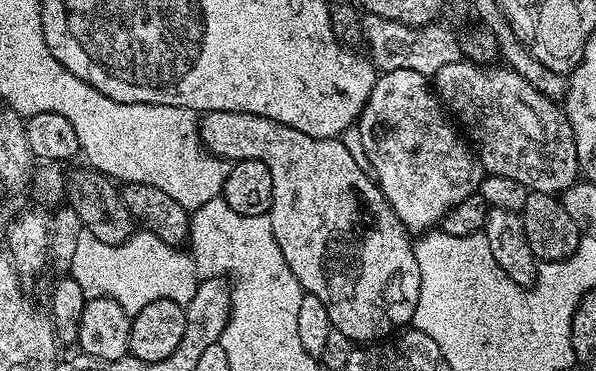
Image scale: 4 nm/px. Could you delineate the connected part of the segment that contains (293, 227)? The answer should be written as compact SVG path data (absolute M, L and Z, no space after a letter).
M247 112L205 113L200 120L200 135L206 151L211 156L225 158L230 162L262 160L264 166L268 166L268 171L272 173L272 206L268 215L272 222L272 234L276 238L276 246L280 246L280 254L284 254L284 262L288 262L288 270L292 270L292 274L300 282L303 293L320 298L320 302L324 302L333 331L344 334L348 339L355 342L377 342L405 329L413 321L416 302L420 298L420 268L416 266L416 254L414 253L411 233L402 225L400 218L396 218L396 210L392 210L392 206L384 198L382 191L378 189L373 175L361 170L341 139L321 140L320 138L312 138L300 130L292 130L292 126L284 126L275 120Z

